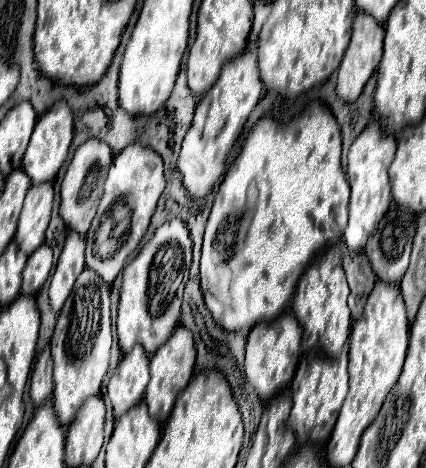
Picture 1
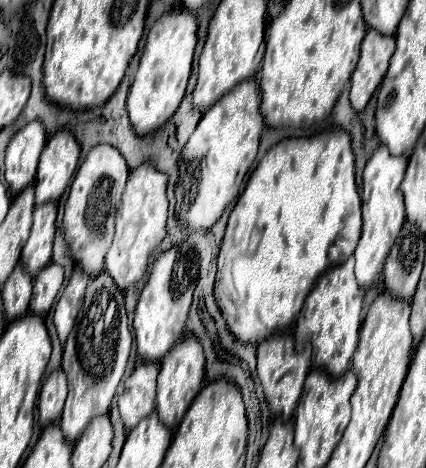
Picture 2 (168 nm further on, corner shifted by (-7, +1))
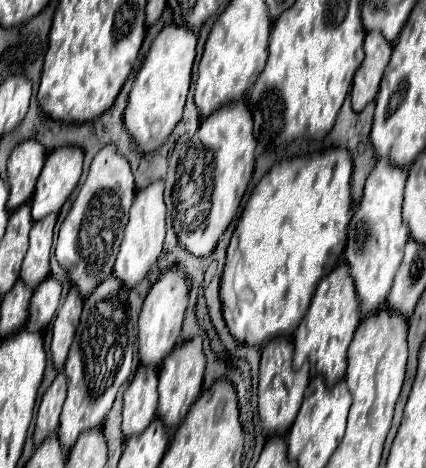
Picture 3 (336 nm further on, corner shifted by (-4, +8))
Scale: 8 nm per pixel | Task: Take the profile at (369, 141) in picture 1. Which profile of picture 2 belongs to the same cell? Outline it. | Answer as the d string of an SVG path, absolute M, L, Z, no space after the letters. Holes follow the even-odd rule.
M384 143L378 145L378 149L372 153L372 157L366 161L364 173L362 173L362 237L358 241L358 247L354 251L354 277L360 283L360 287L372 287L382 279L382 267L384 259L394 245L400 227L404 223L404 203L400 193L400 183L406 171L406 157L392 157Z

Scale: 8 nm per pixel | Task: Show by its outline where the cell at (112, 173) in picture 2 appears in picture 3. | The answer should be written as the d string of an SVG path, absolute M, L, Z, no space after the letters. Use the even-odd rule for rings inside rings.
M113 144L99 150L89 168L89 176L81 186L73 208L61 224L55 258L65 268L69 280L79 288L81 296L89 296L101 280L113 274L113 264L117 258L117 248L125 224L129 222L129 208L135 196L135 180L129 162L117 152Z

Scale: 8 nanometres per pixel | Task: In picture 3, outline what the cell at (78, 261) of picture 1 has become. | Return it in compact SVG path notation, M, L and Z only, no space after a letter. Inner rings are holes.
M73 286L69 296L65 298L63 306L59 308L57 320L53 324L53 342L51 342L51 352L53 352L53 364L57 370L63 370L77 324L81 320L81 310L83 310L83 298L79 296L77 288Z

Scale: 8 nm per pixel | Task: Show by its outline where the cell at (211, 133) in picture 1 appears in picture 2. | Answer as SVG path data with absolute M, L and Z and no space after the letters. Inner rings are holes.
M252 77L238 83L220 103L214 103L200 119L196 131L190 135L184 151L182 165L184 175L178 177L176 185L176 215L190 229L210 229L222 215L224 207L230 205L242 185L244 175L256 159L260 133L264 119L260 119L260 87Z

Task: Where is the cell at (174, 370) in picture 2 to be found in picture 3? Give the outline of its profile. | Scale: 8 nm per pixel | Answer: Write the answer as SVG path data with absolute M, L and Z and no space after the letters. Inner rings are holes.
M193 338L181 346L177 346L159 368L159 404L157 416L165 424L167 430L175 430L183 418L187 416L191 404L199 398L203 390L203 372L205 372L205 354L201 348L201 338Z

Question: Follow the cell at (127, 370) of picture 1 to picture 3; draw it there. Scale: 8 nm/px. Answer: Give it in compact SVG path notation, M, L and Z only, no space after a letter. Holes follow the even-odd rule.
M139 366L133 382L123 396L123 434L141 434L155 418L157 410L157 370Z

